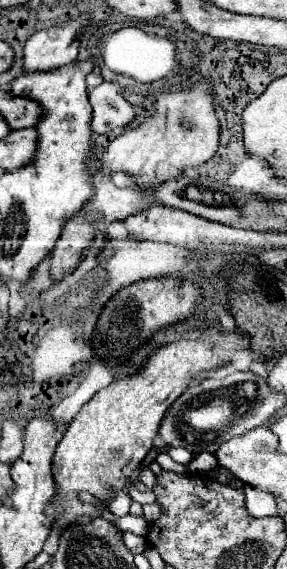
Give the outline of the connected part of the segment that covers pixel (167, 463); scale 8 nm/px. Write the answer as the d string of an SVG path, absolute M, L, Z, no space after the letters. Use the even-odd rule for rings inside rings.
M160 452L160 454L156 456L156 462L158 462L164 470L172 470L172 472L180 472L180 474L186 474L186 472L188 472L188 468L182 466L182 464L176 464L176 462L170 458L168 452Z

